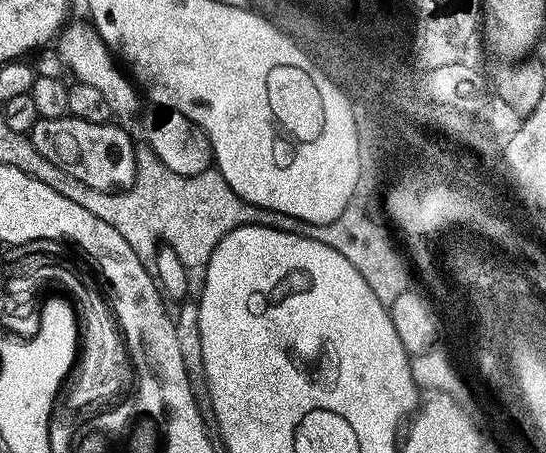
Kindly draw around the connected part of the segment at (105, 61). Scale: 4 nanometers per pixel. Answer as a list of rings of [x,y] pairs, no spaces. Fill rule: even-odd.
[[[88,21],[72,23],[70,22],[62,30],[55,43],[55,48],[61,54],[61,59],[66,65],[68,74],[70,76],[73,74],[72,78],[78,83],[86,83],[91,85],[92,88],[99,89],[107,99],[107,104],[110,105],[114,116],[135,114],[137,111],[137,95],[139,99],[138,88],[132,78],[119,66],[114,52],[110,51],[107,44],[101,40],[92,23]]]

